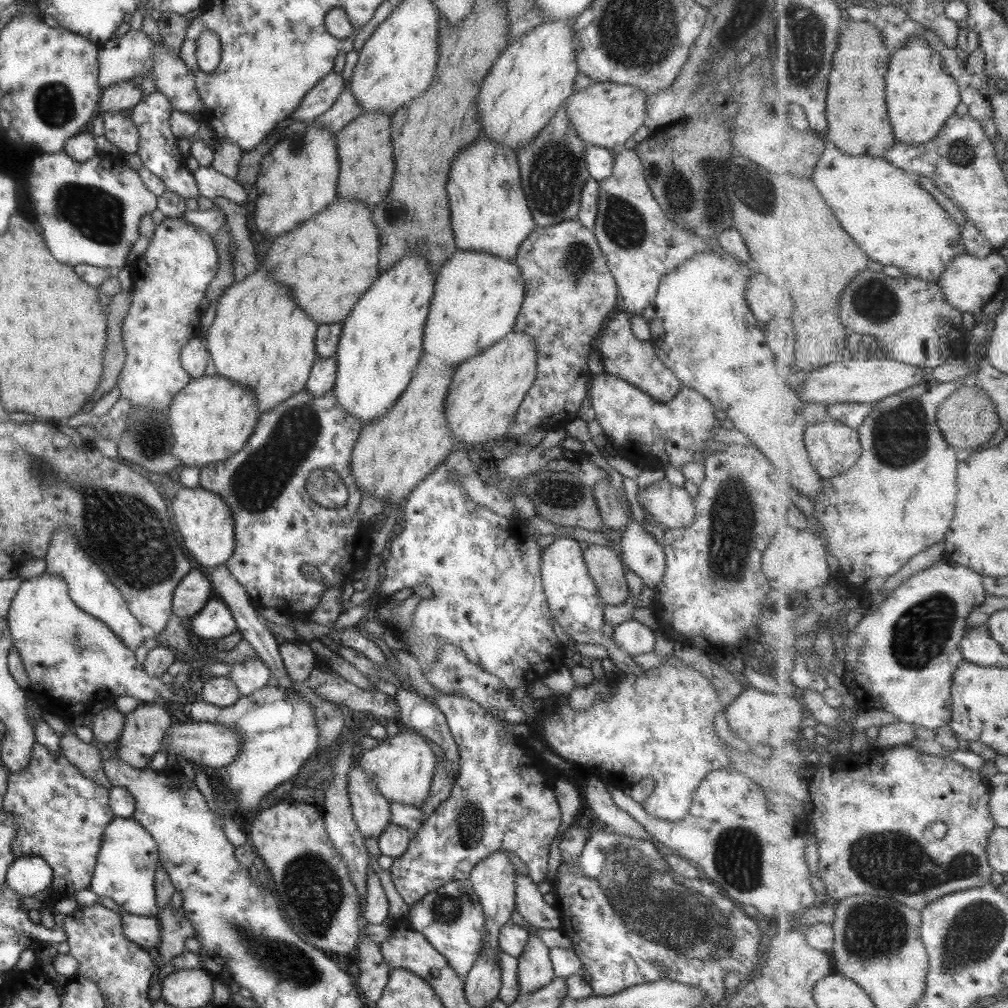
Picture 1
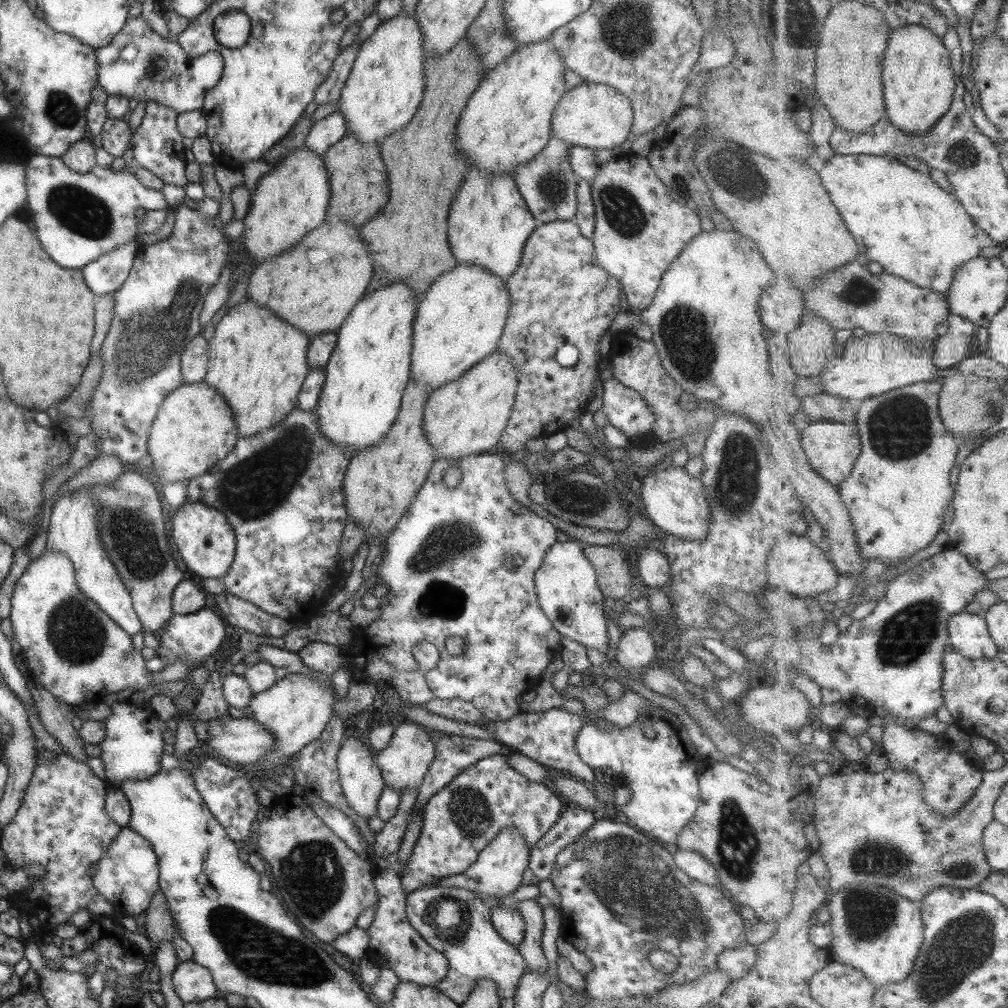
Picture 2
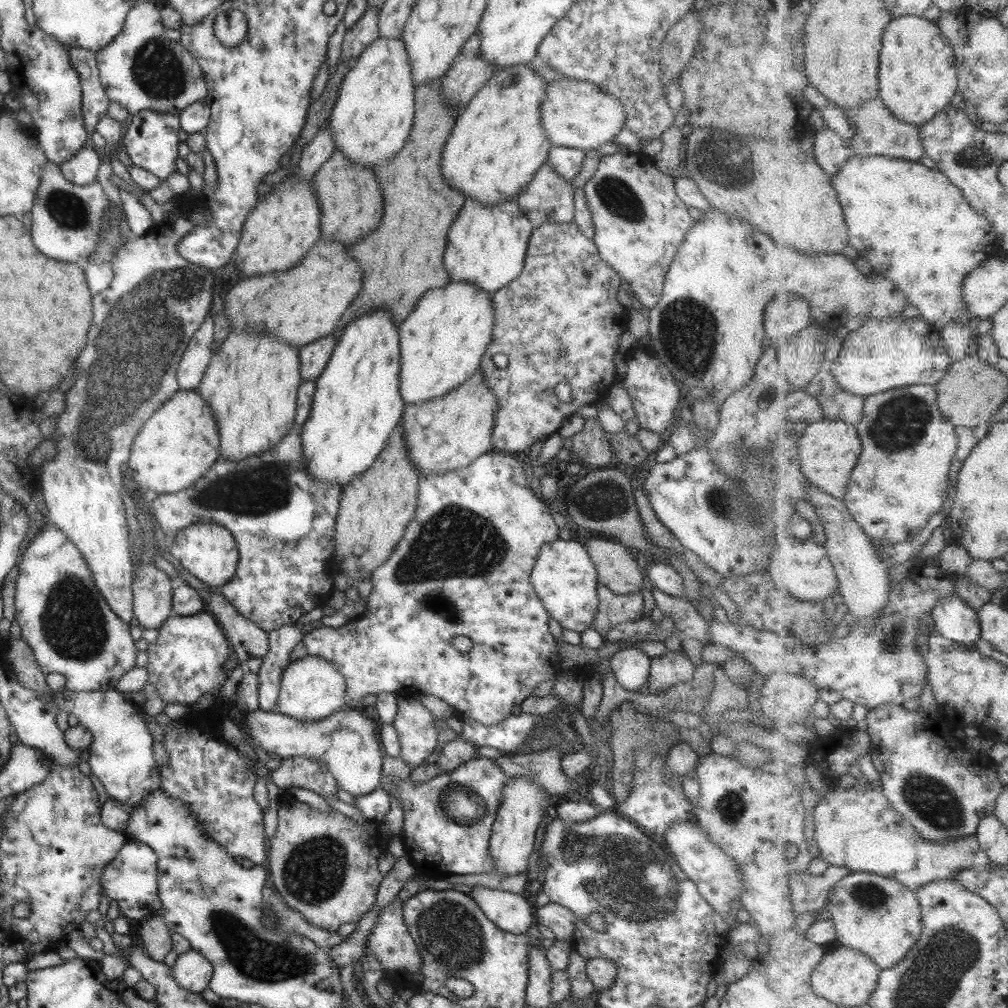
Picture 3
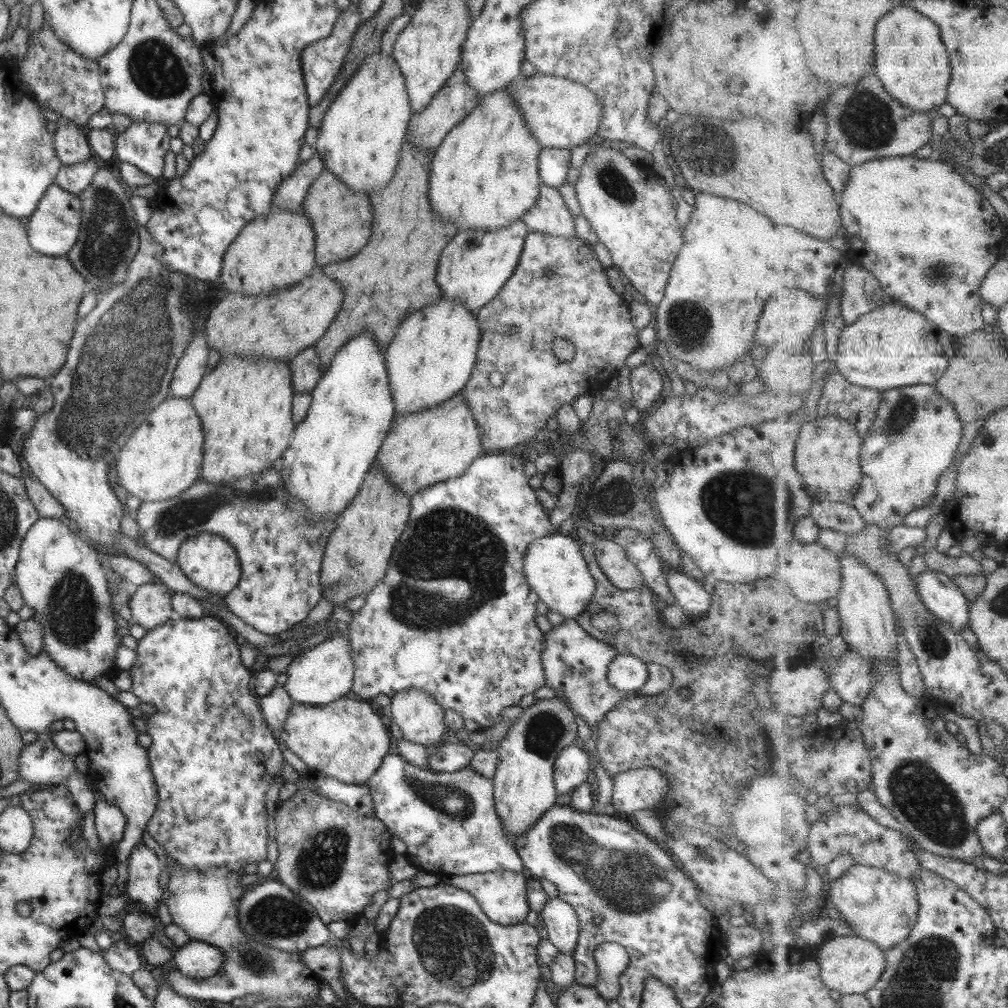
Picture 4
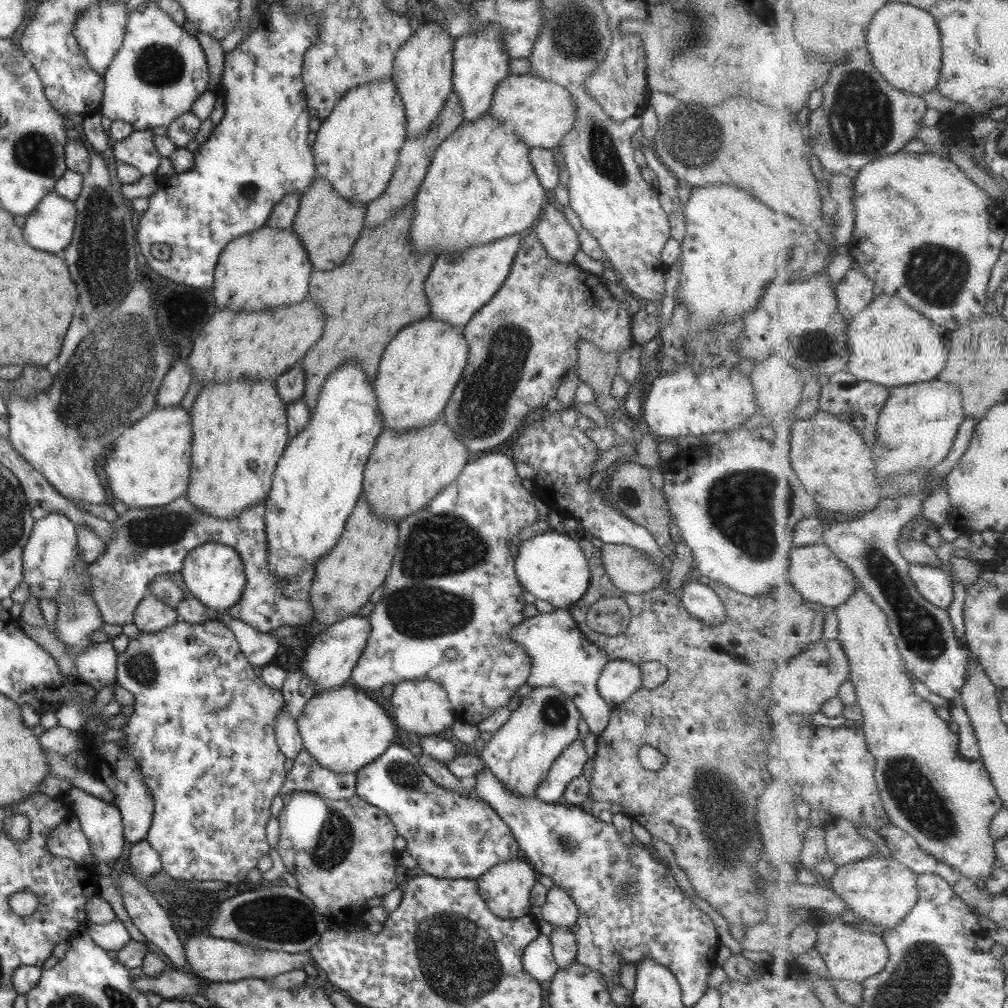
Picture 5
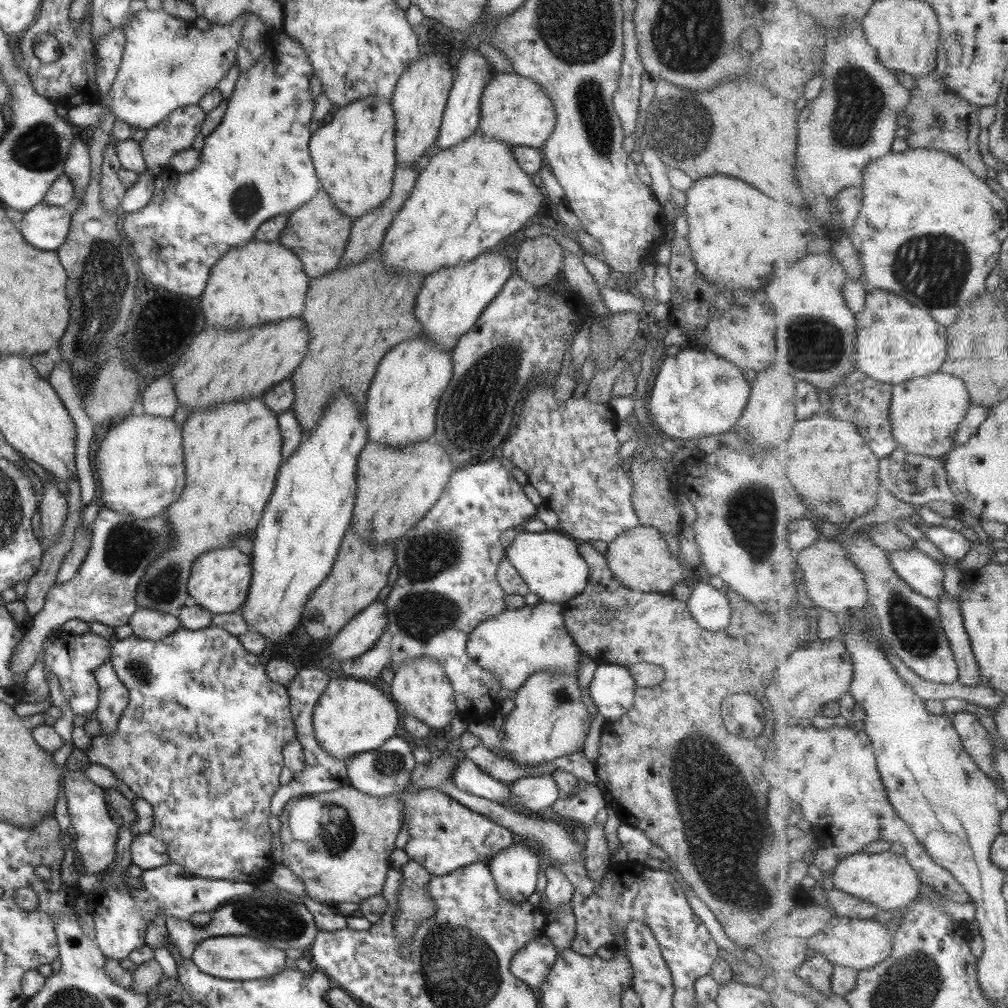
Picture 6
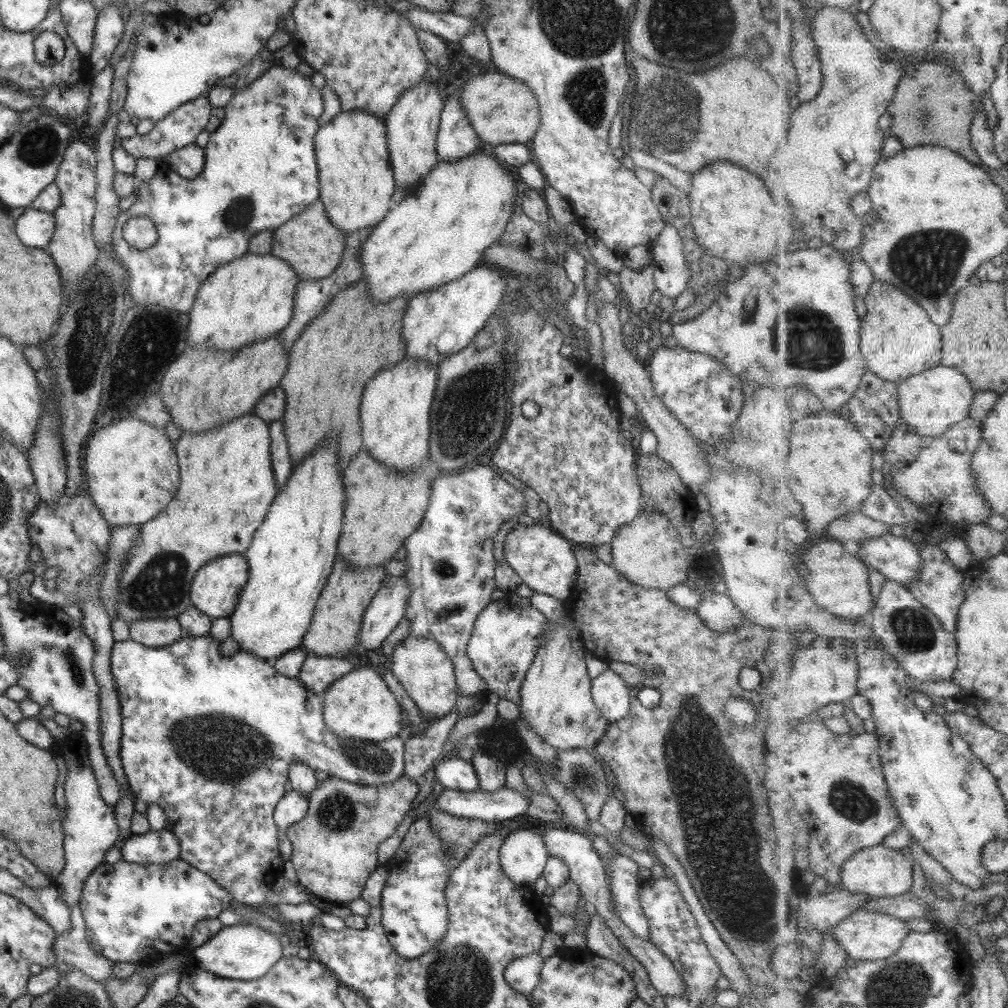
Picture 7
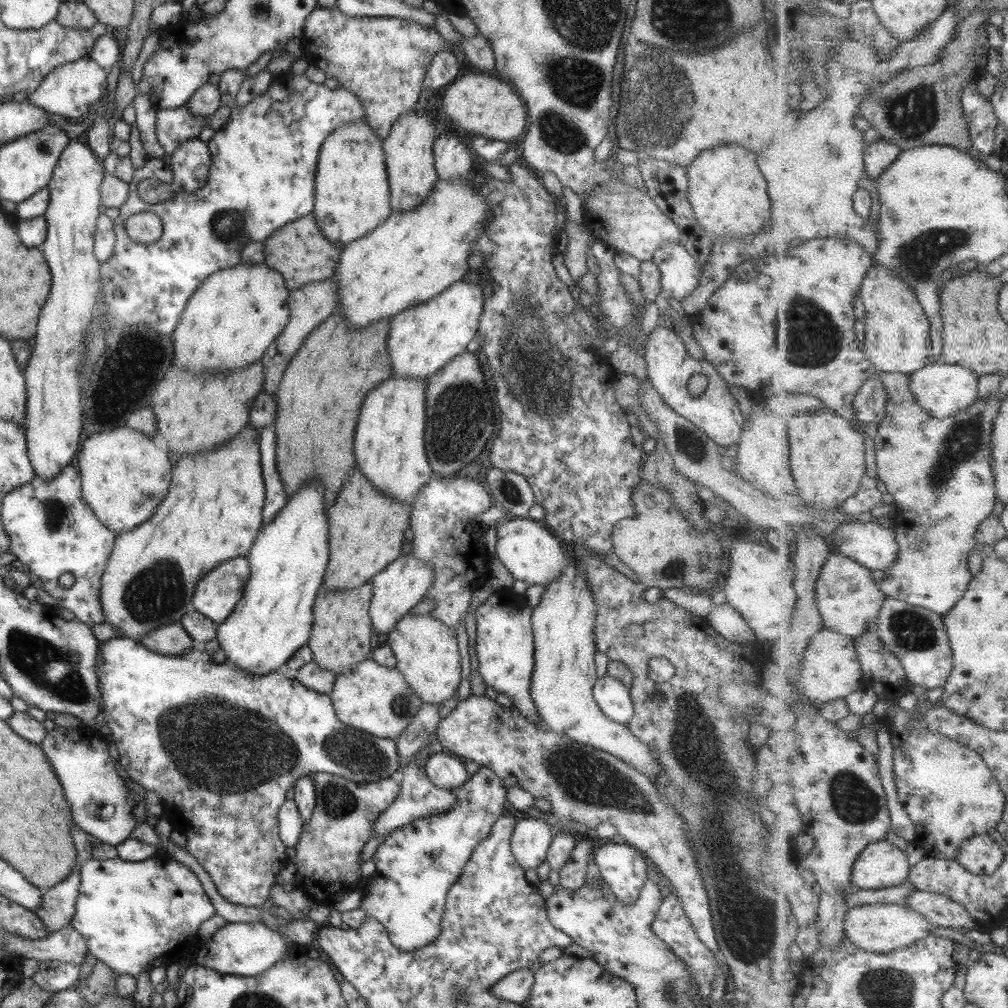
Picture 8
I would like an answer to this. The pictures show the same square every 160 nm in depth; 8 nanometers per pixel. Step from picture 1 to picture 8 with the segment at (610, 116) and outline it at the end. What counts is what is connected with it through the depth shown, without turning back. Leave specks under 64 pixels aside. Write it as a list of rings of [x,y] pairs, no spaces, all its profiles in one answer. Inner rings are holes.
[[[463,75],[455,78],[444,91],[442,111],[461,136],[479,135],[489,140],[510,142],[525,126],[523,102],[509,83],[502,83],[487,75]]]

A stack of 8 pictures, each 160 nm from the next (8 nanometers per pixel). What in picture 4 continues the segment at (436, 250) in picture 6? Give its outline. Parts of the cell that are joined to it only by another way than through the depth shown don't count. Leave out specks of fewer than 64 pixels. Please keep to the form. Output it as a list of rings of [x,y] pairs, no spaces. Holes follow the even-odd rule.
[[[505,88],[481,97],[478,105],[454,125],[431,154],[427,196],[433,215],[443,223],[457,225],[459,230],[497,231],[520,220],[538,197],[541,182],[537,159],[540,150],[541,146],[523,124],[520,112]]]

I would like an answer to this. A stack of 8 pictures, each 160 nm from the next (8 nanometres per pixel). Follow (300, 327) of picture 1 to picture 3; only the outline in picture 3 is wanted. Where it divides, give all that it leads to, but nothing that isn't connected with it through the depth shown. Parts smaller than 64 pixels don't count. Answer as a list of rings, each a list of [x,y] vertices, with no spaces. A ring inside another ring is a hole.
[[[232,329],[216,349],[195,391],[207,403],[214,418],[219,437],[218,460],[249,458],[271,450],[295,425],[296,392],[301,383],[298,350],[269,334]]]

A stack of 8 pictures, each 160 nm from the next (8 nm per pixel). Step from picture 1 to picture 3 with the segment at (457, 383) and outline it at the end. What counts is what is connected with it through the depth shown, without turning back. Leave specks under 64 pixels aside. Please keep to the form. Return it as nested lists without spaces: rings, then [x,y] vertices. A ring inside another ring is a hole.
[[[477,370],[446,395],[404,405],[400,416],[402,439],[408,450],[408,461],[415,466],[419,477],[470,466],[480,454],[492,449],[490,430],[494,426],[496,404],[494,394],[483,379]]]

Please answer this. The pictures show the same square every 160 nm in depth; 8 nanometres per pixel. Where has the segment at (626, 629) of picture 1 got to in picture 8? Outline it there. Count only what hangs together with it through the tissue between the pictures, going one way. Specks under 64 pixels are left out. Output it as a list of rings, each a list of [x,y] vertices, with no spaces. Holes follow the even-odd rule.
[[[609,676],[597,677],[592,686],[592,698],[601,713],[612,722],[627,725],[633,717],[629,686]]]

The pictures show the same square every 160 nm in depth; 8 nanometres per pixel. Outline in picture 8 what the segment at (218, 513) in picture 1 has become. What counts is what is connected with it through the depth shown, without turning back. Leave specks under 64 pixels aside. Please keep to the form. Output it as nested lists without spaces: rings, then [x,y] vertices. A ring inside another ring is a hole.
[[[245,557],[219,563],[196,584],[191,599],[194,610],[211,622],[222,623],[241,598],[249,575]]]

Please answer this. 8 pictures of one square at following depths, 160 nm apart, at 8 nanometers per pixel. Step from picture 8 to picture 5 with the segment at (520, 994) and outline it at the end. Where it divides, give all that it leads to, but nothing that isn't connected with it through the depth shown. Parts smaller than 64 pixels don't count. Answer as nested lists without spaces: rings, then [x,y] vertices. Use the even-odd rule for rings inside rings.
[[[539,933],[521,953],[521,966],[537,983],[551,980],[558,966],[552,957],[550,940]]]

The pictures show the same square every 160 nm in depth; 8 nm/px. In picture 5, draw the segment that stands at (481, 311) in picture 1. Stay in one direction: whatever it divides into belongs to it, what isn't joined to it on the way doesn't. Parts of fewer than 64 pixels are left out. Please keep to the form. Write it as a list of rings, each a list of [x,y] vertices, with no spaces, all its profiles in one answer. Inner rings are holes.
[[[426,317],[404,326],[383,350],[371,384],[382,418],[382,428],[411,430],[429,426],[442,412],[467,362],[467,345],[461,330]]]

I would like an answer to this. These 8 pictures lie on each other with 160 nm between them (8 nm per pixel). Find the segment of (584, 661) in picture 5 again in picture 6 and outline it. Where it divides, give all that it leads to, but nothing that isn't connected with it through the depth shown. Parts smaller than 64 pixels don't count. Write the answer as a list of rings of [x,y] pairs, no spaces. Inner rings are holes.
[[[540,601],[535,605],[524,605],[517,609],[503,609],[490,619],[480,622],[468,634],[466,640],[466,655],[477,666],[488,670],[490,675],[499,683],[503,690],[511,690],[511,694],[527,680],[530,674],[537,673],[539,669],[555,669],[563,671],[576,678],[578,667],[579,648],[572,641],[572,637],[566,631],[562,619],[562,605],[560,603],[548,603]]]

